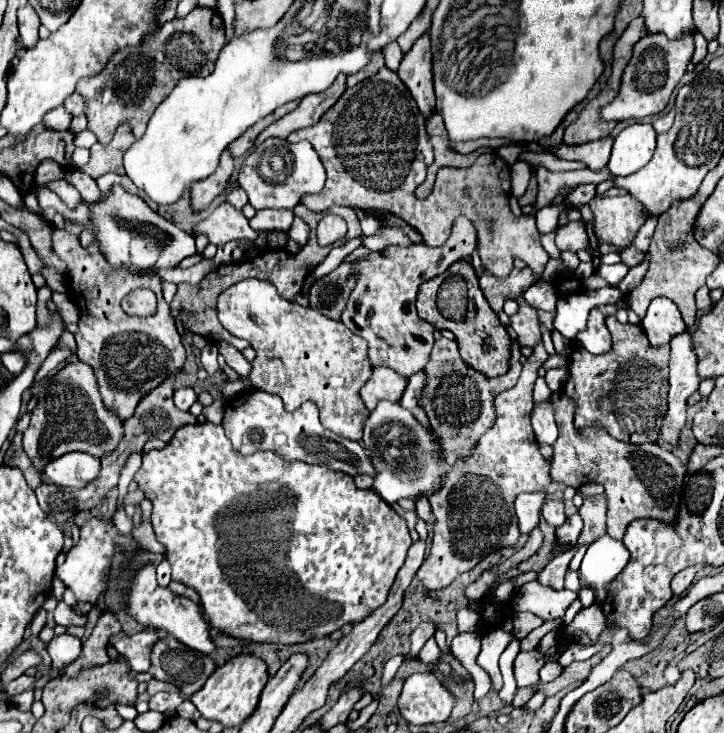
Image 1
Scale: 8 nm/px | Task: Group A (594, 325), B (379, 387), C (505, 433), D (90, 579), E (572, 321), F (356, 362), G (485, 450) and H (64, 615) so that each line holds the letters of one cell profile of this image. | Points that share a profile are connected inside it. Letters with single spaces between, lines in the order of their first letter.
A
B
C G
D
E
F
H

